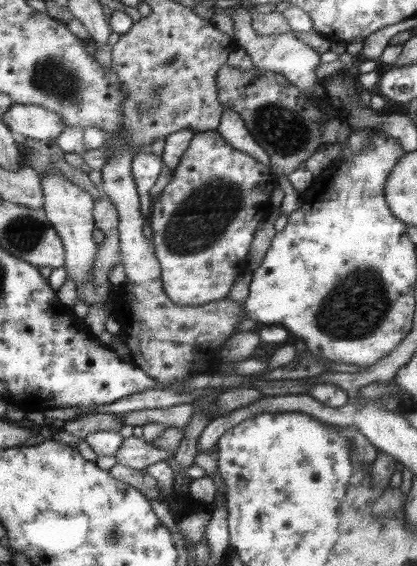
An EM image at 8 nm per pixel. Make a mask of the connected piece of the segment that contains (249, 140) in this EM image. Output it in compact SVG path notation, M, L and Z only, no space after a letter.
M226 107L222 110L222 118L219 120L218 128L215 130L227 144L231 144L235 150L243 151L243 154L250 155L255 158L257 162L261 162L263 166L267 166L269 170L269 156L267 153L255 142L255 139L245 128L243 120L237 112L233 112Z

